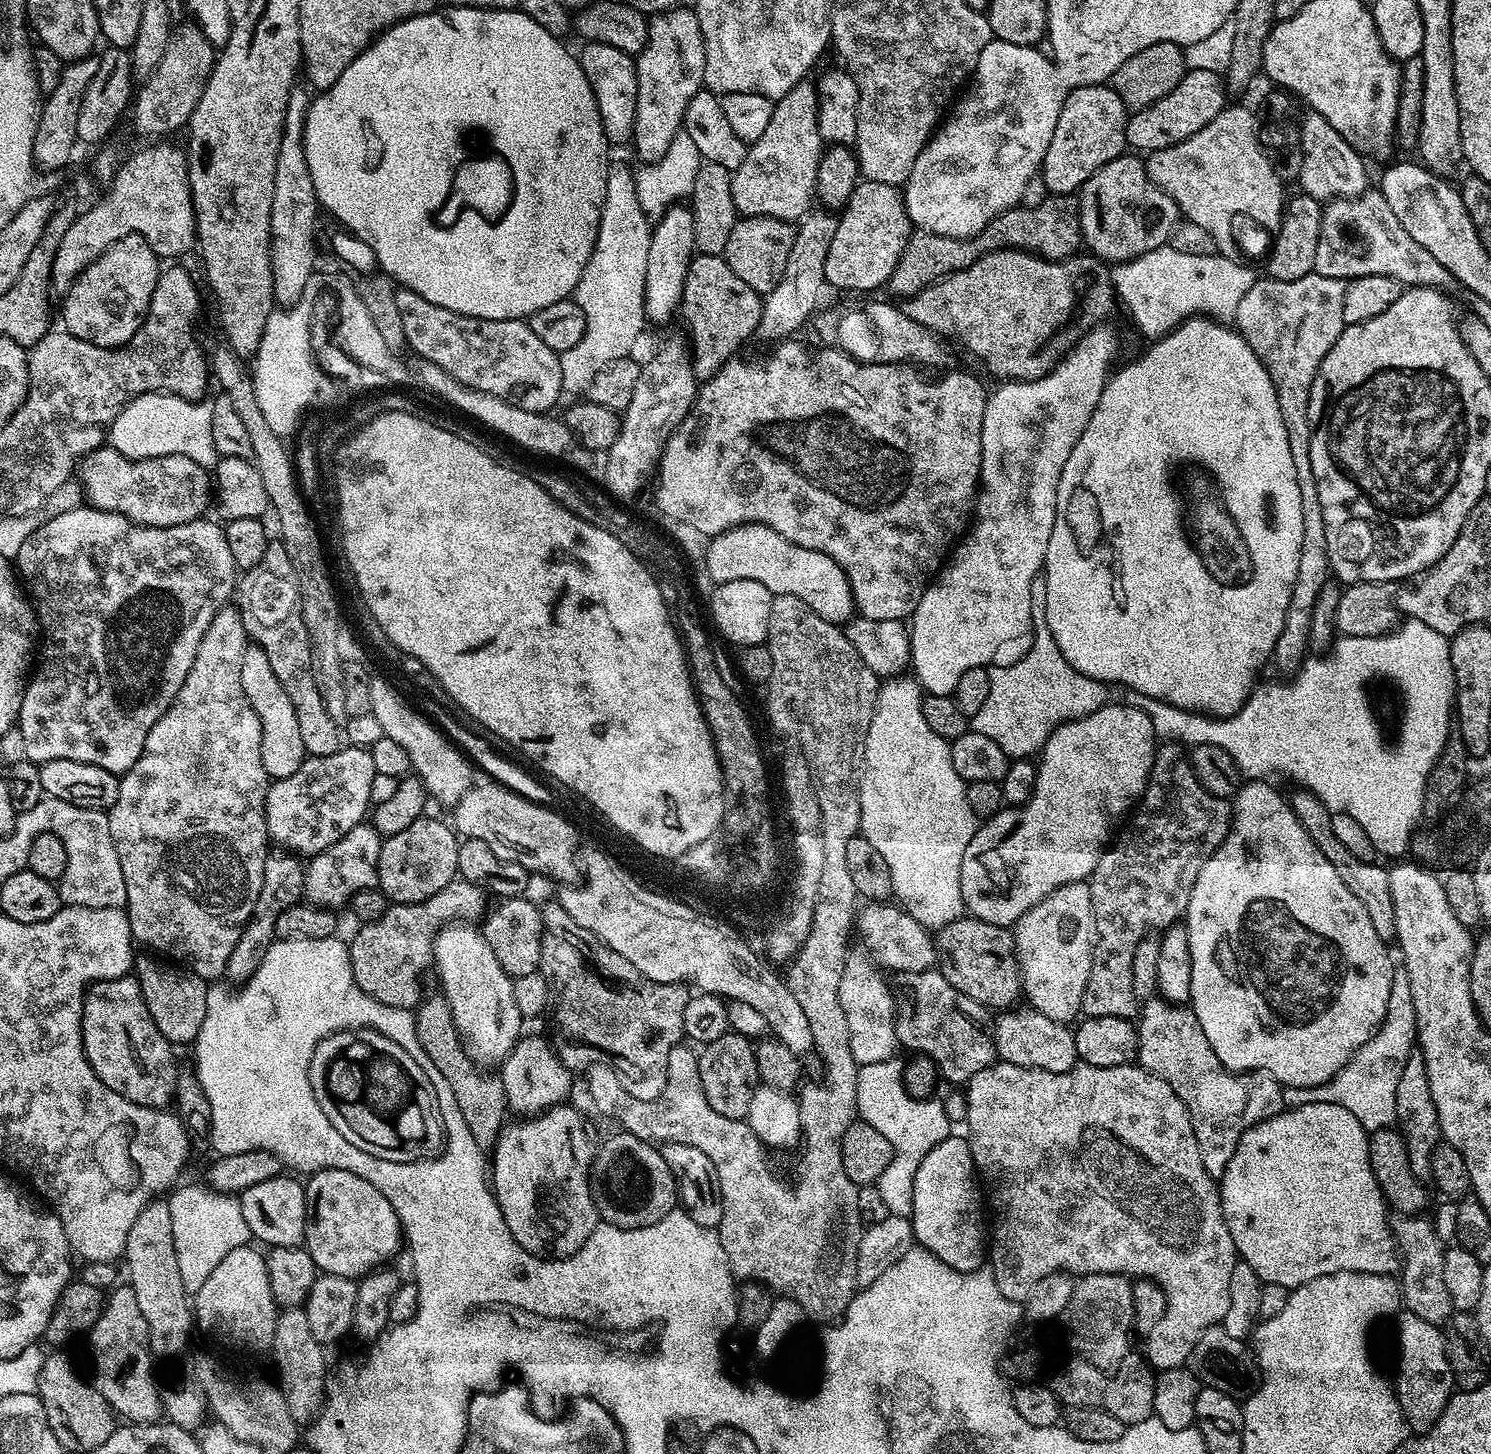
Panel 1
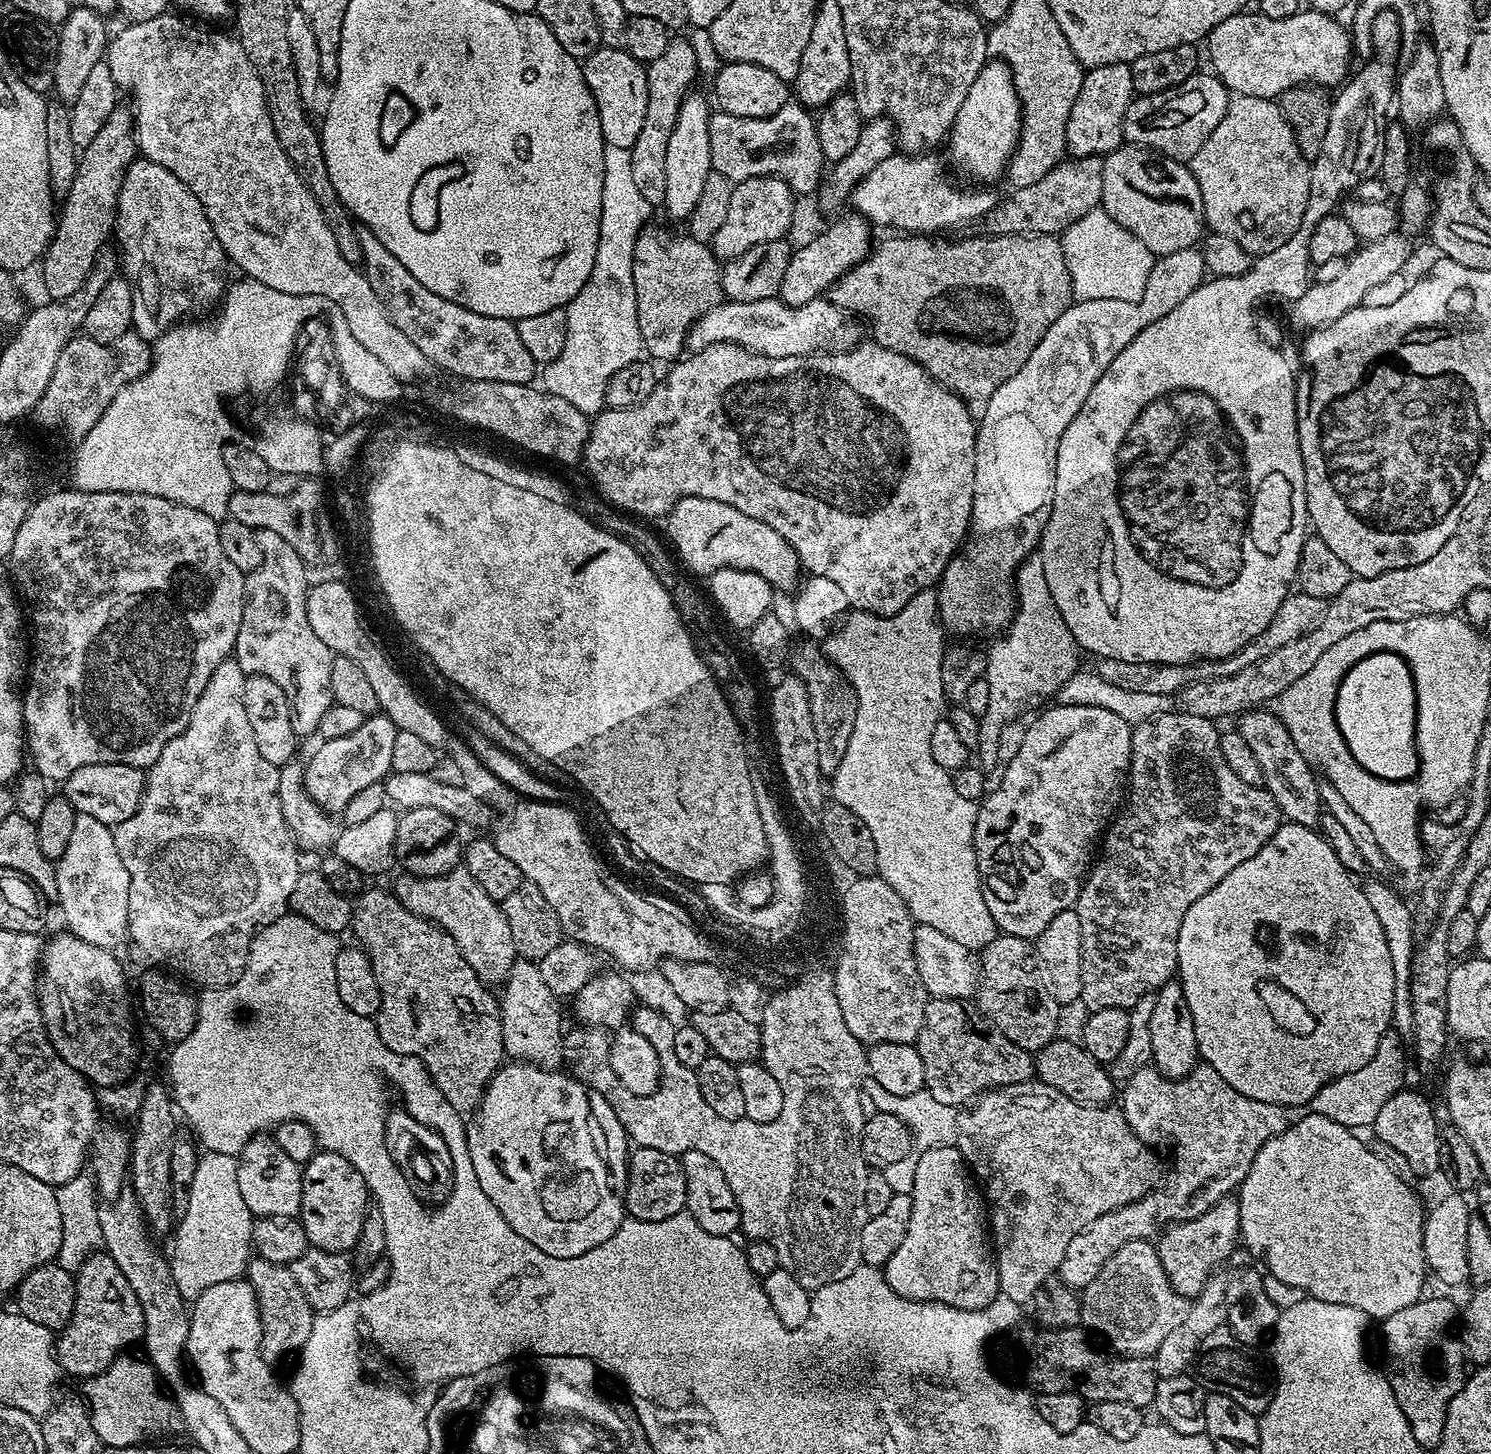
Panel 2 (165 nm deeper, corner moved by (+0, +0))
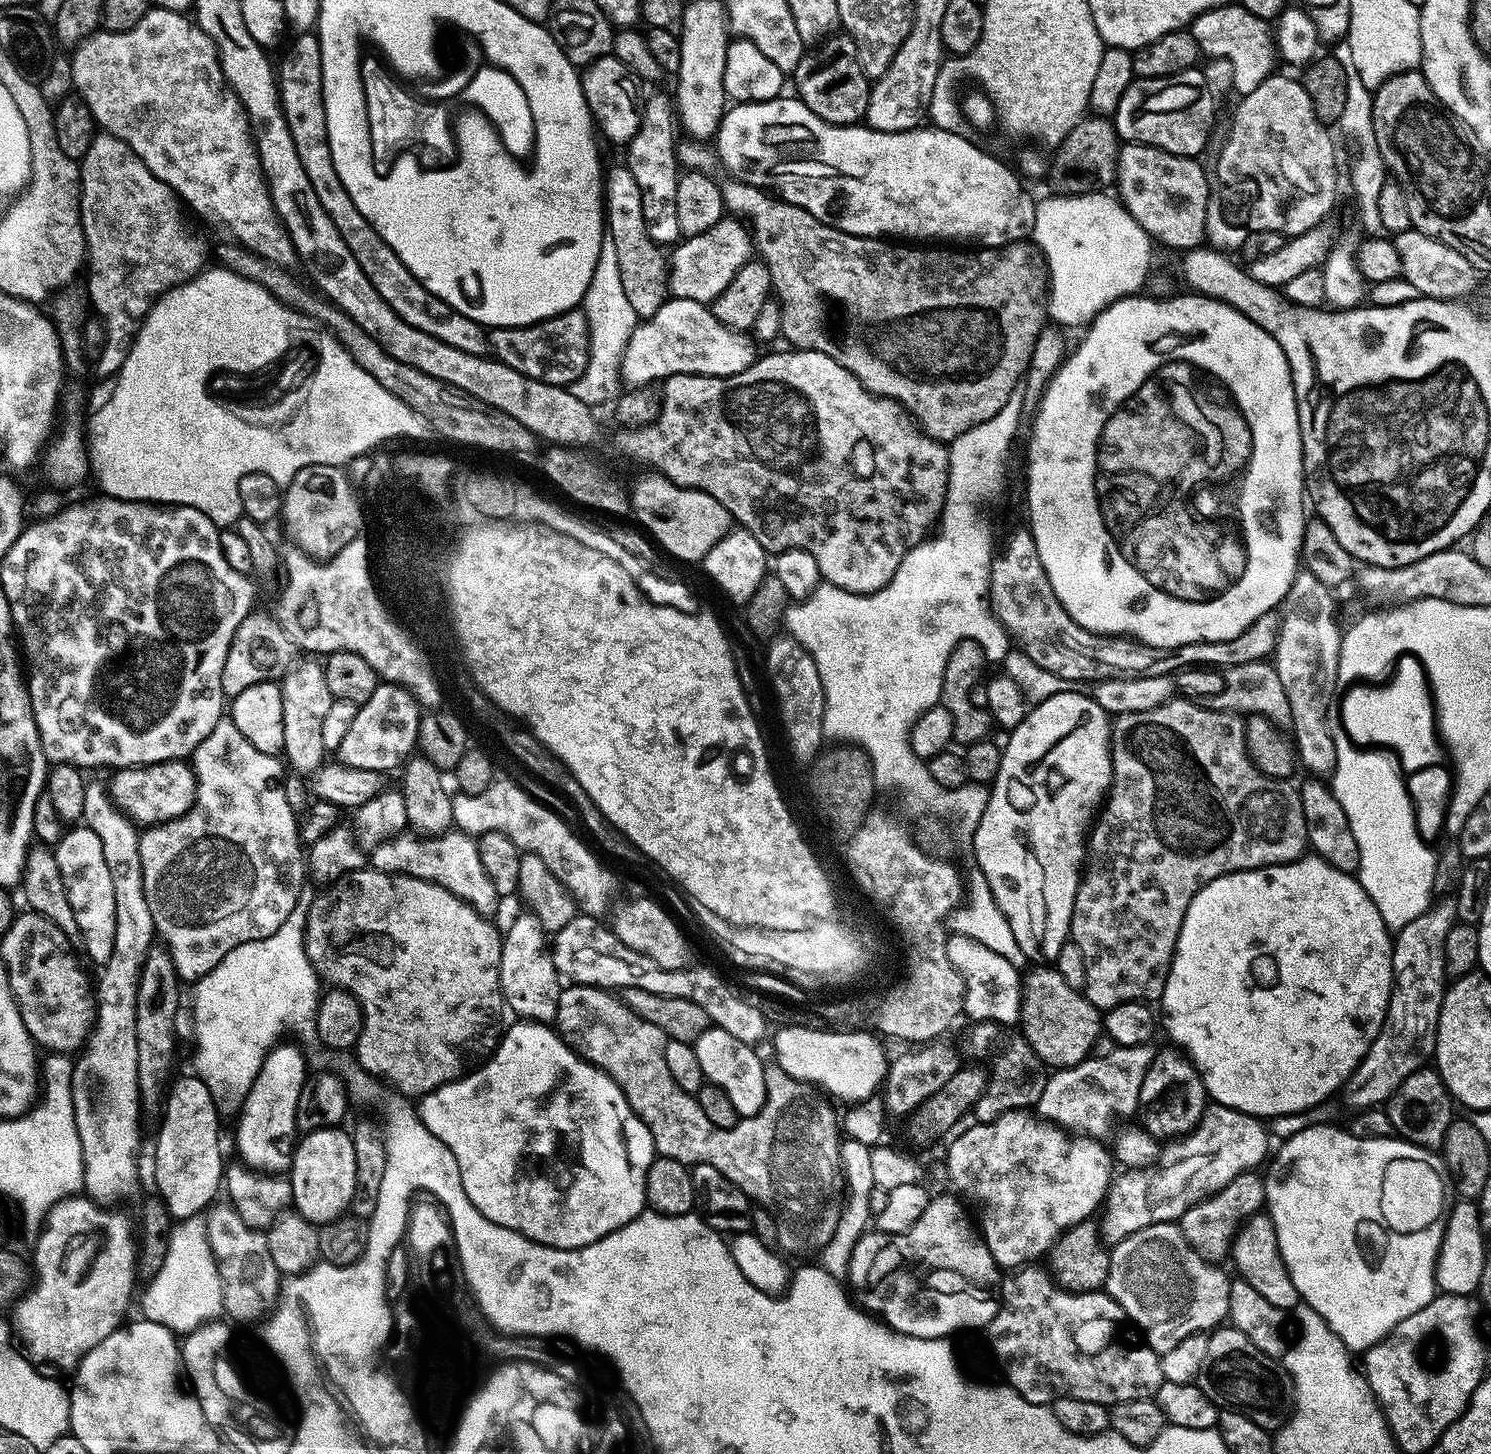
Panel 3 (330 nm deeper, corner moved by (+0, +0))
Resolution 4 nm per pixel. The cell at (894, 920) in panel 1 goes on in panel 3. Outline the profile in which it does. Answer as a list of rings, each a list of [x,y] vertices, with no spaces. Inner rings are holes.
[[[951,933],[948,937],[947,957],[963,980],[963,1015],[969,1016],[969,1021],[992,1020],[996,1024],[1009,1026],[1019,1021],[1023,983],[1021,973],[1016,966],[973,937],[956,933]]]

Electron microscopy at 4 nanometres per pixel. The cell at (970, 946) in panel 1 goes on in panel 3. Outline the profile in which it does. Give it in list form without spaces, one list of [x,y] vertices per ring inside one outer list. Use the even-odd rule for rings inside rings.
[[[1032,966],[1027,973],[1022,976],[1023,988],[1020,998],[1020,1019],[1018,1021],[1019,1031],[1024,1033],[1026,1042],[1038,1054],[1038,1058],[1043,1060],[1049,1069],[1059,1070],[1061,1068],[1072,1068],[1075,1064],[1089,1059],[1093,1055],[1092,1047],[1096,1044],[1096,1039],[1102,1036],[1102,1012],[1095,1008],[1083,991],[1072,988],[1058,974],[1055,966]]]

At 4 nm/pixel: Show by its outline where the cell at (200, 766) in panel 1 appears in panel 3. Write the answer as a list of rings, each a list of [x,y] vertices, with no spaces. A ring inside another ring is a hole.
[[[222,718],[210,734],[196,748],[190,757],[193,772],[196,774],[196,800],[192,803],[192,809],[178,818],[168,820],[164,824],[153,824],[145,827],[140,832],[140,845],[138,854],[142,858],[142,882],[144,883],[144,893],[146,903],[150,906],[150,915],[154,917],[157,937],[162,941],[169,958],[173,962],[173,968],[181,981],[195,982],[201,980],[210,970],[234,950],[234,946],[242,946],[246,942],[254,942],[274,934],[286,918],[290,918],[290,910],[300,897],[300,891],[306,886],[306,848],[300,839],[300,829],[298,818],[290,810],[290,805],[286,800],[286,790],[284,789],[284,779],[286,768],[279,755],[271,756],[268,752],[263,752],[259,748],[259,743],[253,742],[230,718]]]

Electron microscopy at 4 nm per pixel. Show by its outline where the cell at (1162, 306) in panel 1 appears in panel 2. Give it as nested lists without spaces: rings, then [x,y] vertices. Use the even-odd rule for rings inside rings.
[[[1103,207],[1090,210],[1078,218],[1059,237],[1060,245],[1064,251],[1064,261],[1070,270],[1070,282],[1072,294],[1076,300],[1093,300],[1094,298],[1118,298],[1121,302],[1134,302],[1140,300],[1146,290],[1146,282],[1150,278],[1150,270],[1154,263],[1154,257],[1150,250],[1130,230],[1118,226],[1110,214],[1104,212]]]

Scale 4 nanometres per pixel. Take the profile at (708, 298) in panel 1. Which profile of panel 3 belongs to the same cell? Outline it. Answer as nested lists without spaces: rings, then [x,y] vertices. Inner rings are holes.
[[[627,166],[609,171],[606,176],[606,232],[614,242],[614,251],[618,253],[618,270],[622,270],[626,299],[637,318],[646,321],[669,299],[670,260],[665,249],[647,232],[640,188]]]

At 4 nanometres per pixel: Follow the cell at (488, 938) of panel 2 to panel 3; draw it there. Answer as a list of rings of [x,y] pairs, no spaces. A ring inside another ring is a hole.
[[[449,830],[443,836],[421,838],[416,834],[401,834],[391,840],[384,840],[378,847],[371,849],[371,867],[380,872],[391,872],[401,876],[422,878],[434,882],[450,894],[462,898],[478,914],[489,918],[495,917],[498,897],[490,877],[478,859],[475,839],[460,830]]]

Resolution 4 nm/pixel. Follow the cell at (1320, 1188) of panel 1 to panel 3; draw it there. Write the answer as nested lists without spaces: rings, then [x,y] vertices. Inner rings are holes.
[[[1327,1122],[1310,1126],[1285,1139],[1277,1152],[1275,1149],[1267,1165],[1268,1172],[1263,1173],[1264,1202],[1266,1215],[1274,1222],[1274,1234],[1278,1234],[1278,1250],[1282,1254],[1282,1262],[1286,1262],[1286,1270],[1298,1290],[1301,1301],[1307,1307],[1313,1308],[1327,1322],[1330,1330],[1334,1330],[1334,1334],[1342,1338],[1349,1353],[1363,1354],[1391,1334],[1394,1326],[1398,1326],[1398,1322],[1410,1318],[1410,1314],[1418,1314],[1418,1310],[1422,1310],[1422,1306],[1429,1304],[1433,1296],[1437,1295],[1436,1259],[1439,1258],[1446,1219],[1446,1205],[1444,1206],[1446,1180],[1442,1175],[1441,1157],[1435,1151],[1419,1148],[1417,1144],[1412,1144],[1403,1138],[1355,1137],[1343,1127],[1335,1128],[1332,1124]]]

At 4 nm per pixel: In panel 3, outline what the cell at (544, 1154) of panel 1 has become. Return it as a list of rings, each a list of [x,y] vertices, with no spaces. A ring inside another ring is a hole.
[[[516,1022],[512,1029],[505,1031],[500,1037],[495,1052],[483,1064],[471,1069],[459,1080],[444,1084],[438,1090],[427,1092],[418,1100],[420,1121],[454,1154],[458,1162],[458,1174],[462,1174],[462,1190],[466,1190],[466,1198],[474,1202],[474,1206],[490,1222],[498,1226],[506,1226],[506,1230],[514,1230],[536,1244],[545,1244],[551,1248],[581,1248],[590,1246],[590,1242],[598,1242],[606,1238],[606,1234],[616,1232],[630,1221],[637,1220],[645,1211],[648,1195],[646,1194],[646,1178],[654,1159],[652,1135],[650,1130],[632,1112],[630,1102],[626,1102],[622,1091],[610,1077],[593,1064],[582,1059],[577,1052],[565,1044],[560,1033],[549,1025],[539,1022]]]

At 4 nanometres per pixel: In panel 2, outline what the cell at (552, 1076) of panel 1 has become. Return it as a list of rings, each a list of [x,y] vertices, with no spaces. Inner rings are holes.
[[[518,958],[513,962],[508,979],[502,985],[504,997],[499,997],[500,1021],[504,1051],[513,1061],[533,1064],[539,1068],[559,1069],[564,1064],[564,1034],[566,1023],[560,1017],[561,997],[546,986],[542,970],[534,960]]]

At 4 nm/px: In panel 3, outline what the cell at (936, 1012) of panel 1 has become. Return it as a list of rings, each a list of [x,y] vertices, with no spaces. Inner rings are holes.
[[[982,1020],[973,1023],[971,1027],[968,1032],[968,1052],[976,1059],[973,1061],[986,1065],[988,1074],[988,1084],[974,1109],[977,1121],[989,1124],[1007,1112],[1031,1109],[1042,1098],[1042,1090],[1046,1090],[1050,1072],[1044,1061],[1038,1058],[1038,1054],[1034,1054],[1024,1033],[1006,1024],[996,1024],[992,1020]]]

